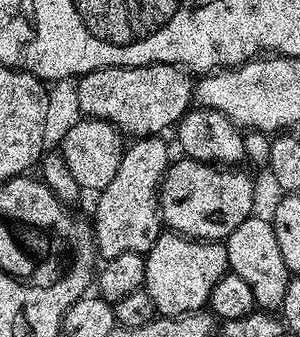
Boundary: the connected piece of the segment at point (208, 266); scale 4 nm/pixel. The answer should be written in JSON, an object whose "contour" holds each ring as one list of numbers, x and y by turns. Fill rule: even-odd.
{"contour":[[172,231,162,232,145,254,144,289,151,295,158,314,177,317,204,310,211,299,215,283,228,270,227,251,220,241,194,241]]}

